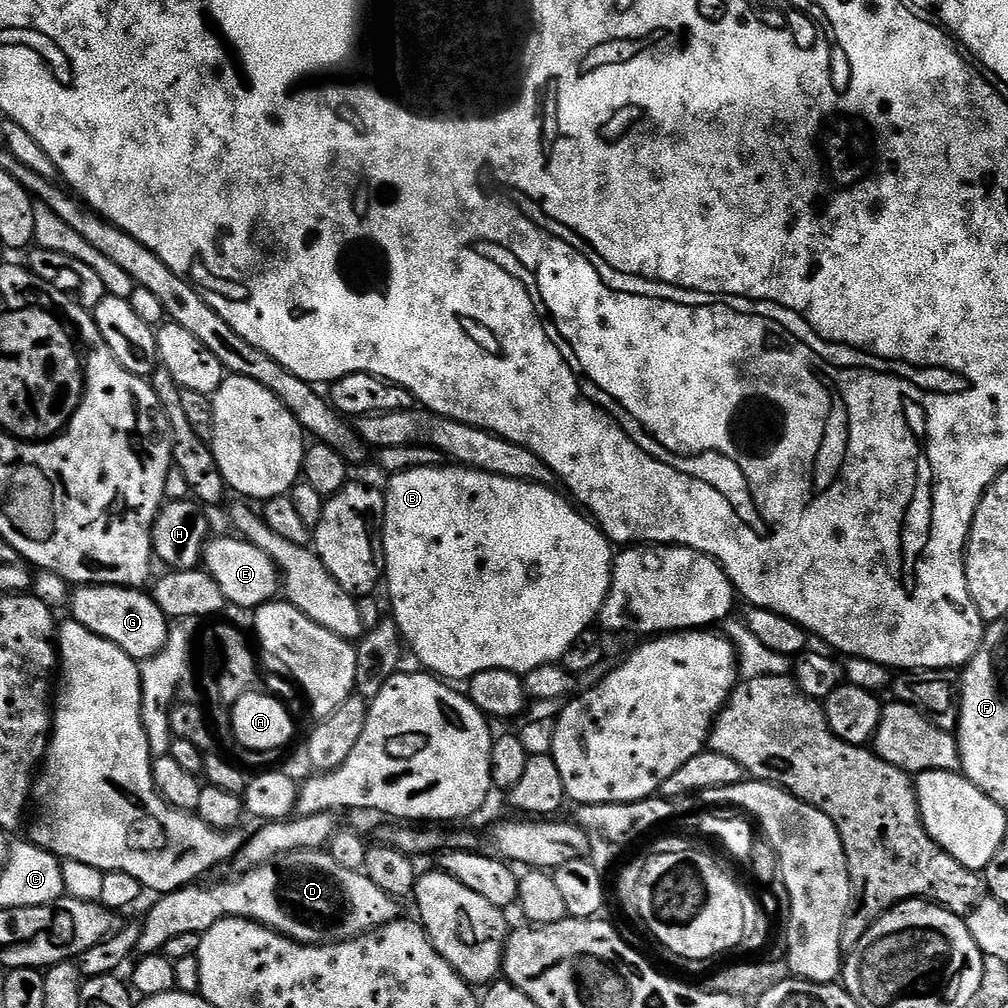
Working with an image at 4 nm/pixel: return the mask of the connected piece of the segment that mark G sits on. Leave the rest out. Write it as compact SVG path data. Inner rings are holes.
M82 584L71 589L71 608L71 619L86 626L86 630L106 638L106 642L114 642L114 646L137 662L158 655L168 645L169 617L147 591L123 588L117 584Z

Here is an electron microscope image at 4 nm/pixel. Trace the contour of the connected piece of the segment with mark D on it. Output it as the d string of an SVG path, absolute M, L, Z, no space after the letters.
M298 850L287 852L270 864L263 864L254 870L228 880L225 884L212 884L209 888L200 886L185 886L177 892L166 892L148 912L148 917L140 924L139 951L144 954L159 953L172 938L182 934L203 934L210 930L219 920L227 916L241 916L259 924L272 928L296 940L300 944L337 944L361 936L363 932L371 932L373 928L380 928L391 920L397 919L398 902L386 890L378 890L370 878L364 876L363 871L346 870L346 866L338 866L334 858L326 850Z

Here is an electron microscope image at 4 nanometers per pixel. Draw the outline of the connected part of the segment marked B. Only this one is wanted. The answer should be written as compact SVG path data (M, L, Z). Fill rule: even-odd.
M463 466L415 468L389 475L387 480L382 521L382 576L386 588L388 584L388 596L392 599L391 619L395 621L403 643L409 649L412 647L413 654L420 659L421 669L448 682L467 682L482 670L506 670L523 674L543 664L563 661L570 642L574 642L578 634L589 631L597 623L611 589L614 548L599 527L583 511L573 507L563 495L560 497L555 487L532 484L528 480L502 478Z

